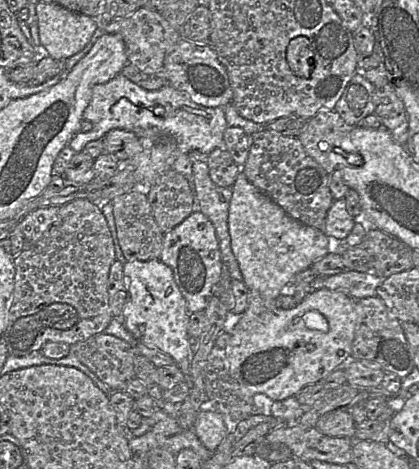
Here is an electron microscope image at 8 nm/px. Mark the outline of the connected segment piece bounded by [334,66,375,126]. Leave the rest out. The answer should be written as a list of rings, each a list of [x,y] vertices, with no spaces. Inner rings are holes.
[[[358,70],[354,74],[334,111],[343,119],[346,125],[356,126],[365,117],[374,114],[373,95],[375,86]]]

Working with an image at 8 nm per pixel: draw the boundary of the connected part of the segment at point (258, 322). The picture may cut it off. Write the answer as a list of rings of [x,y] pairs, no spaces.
[[[242,171],[239,172],[234,184],[232,185],[232,196],[228,214],[228,229],[231,238],[231,249],[238,262],[242,274],[242,281],[249,289],[247,308],[238,317],[238,322],[232,328],[230,339],[224,348],[225,357],[229,364],[231,376],[252,396],[255,396],[256,394],[264,394],[270,400],[275,402],[289,397],[294,397],[304,387],[319,382],[336,369],[345,369],[348,362],[353,361],[351,358],[351,350],[358,319],[358,315],[355,310],[355,304],[357,300],[351,298],[343,292],[332,291],[329,289],[319,289],[314,290],[292,309],[279,309],[275,305],[275,299],[280,295],[281,292],[285,291],[288,283],[297,273],[311,267],[314,262],[323,258],[329,253],[328,236],[319,229],[304,225],[291,218],[279,205],[277,205],[267,195],[260,192],[254,185],[252,185]]]

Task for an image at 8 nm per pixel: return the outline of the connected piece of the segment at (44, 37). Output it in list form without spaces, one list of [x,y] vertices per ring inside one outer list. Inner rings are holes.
[[[38,2],[36,15],[41,44],[55,60],[66,60],[81,51],[98,28],[97,21],[85,14],[76,13],[55,3]]]

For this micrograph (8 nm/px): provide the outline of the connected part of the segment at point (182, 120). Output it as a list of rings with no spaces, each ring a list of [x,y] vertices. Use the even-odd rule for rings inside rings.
[[[119,73],[110,81],[97,84],[93,87],[91,100],[83,112],[83,119],[92,123],[93,127],[88,132],[77,132],[69,141],[68,146],[76,153],[81,152],[90,141],[102,139],[112,129],[123,129],[135,133],[139,138],[162,137],[172,138],[175,141],[175,160],[172,169],[182,174],[191,184],[193,180],[192,162],[188,153],[192,150],[199,150],[209,154],[215,148],[224,146],[224,131],[228,127],[224,107],[206,107],[192,101],[189,94],[179,91],[170,84],[159,90],[146,90],[139,85],[128,80]]]

